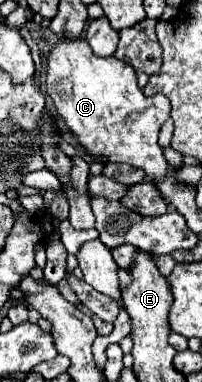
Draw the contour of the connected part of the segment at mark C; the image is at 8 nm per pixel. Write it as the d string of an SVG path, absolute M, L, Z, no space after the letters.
M62 39L48 57L46 91L58 115L94 159L138 167L150 181L168 175L170 165L158 145L158 133L170 117L170 101L160 93L146 97L130 65L116 57L96 57L84 39Z

